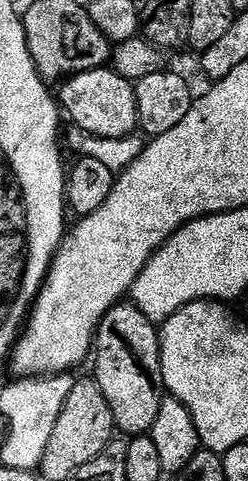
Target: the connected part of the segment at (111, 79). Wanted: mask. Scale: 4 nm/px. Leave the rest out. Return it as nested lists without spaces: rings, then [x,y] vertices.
[[[111,67],[95,68],[70,76],[59,88],[58,103],[63,115],[67,119],[69,116],[82,131],[92,136],[101,136],[104,140],[124,140],[132,131],[137,131],[140,119],[133,81],[122,78]]]

